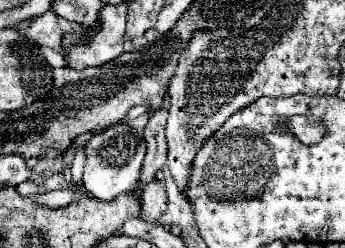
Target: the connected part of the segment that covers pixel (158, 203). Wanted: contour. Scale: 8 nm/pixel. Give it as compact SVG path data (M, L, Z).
M154 179L152 183L148 183L142 191L142 219L146 221L158 221L158 217L166 211L166 187Z

